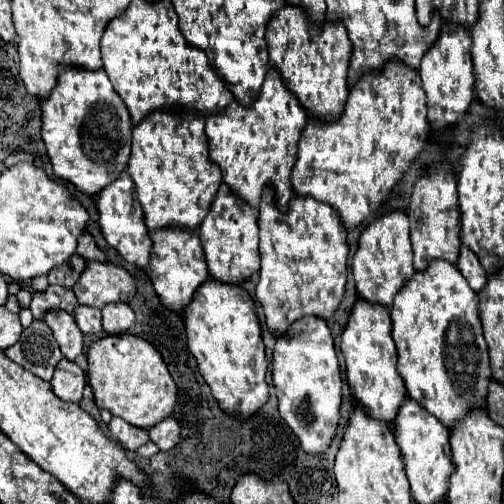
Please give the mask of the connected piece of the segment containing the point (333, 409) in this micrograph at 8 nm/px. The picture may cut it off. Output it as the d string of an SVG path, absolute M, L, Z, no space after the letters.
M320 318L300 320L292 326L292 334L276 340L272 380L280 416L298 436L300 448L310 456L324 454L336 436L342 404L340 364L326 322L320 322Z

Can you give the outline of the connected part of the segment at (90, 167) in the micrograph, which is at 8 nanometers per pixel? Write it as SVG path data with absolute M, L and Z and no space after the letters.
M60 66L58 84L52 90L52 96L42 102L42 140L54 176L70 182L82 194L98 196L126 170L132 122L104 70L88 72L76 70L74 66Z

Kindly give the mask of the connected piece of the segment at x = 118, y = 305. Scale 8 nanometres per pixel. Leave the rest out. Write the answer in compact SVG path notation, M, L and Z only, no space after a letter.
M112 302L102 308L102 328L106 334L124 334L134 322L134 312L124 302Z

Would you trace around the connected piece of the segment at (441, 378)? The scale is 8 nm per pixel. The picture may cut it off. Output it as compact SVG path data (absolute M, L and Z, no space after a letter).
M432 262L432 266L424 272L414 272L414 276L404 284L404 288L396 294L394 304L392 304L392 338L396 342L398 348L398 374L404 380L404 388L410 400L418 402L424 410L428 410L432 416L436 416L448 430L452 430L456 426L456 422L460 422L468 412L476 410L476 408L486 408L486 396L488 396L488 384L492 380L490 374L490 360L488 360L488 348L486 348L486 340L482 336L482 324L480 324L480 316L478 316L478 294L468 286L466 278L458 272L456 266L448 266L448 262Z

